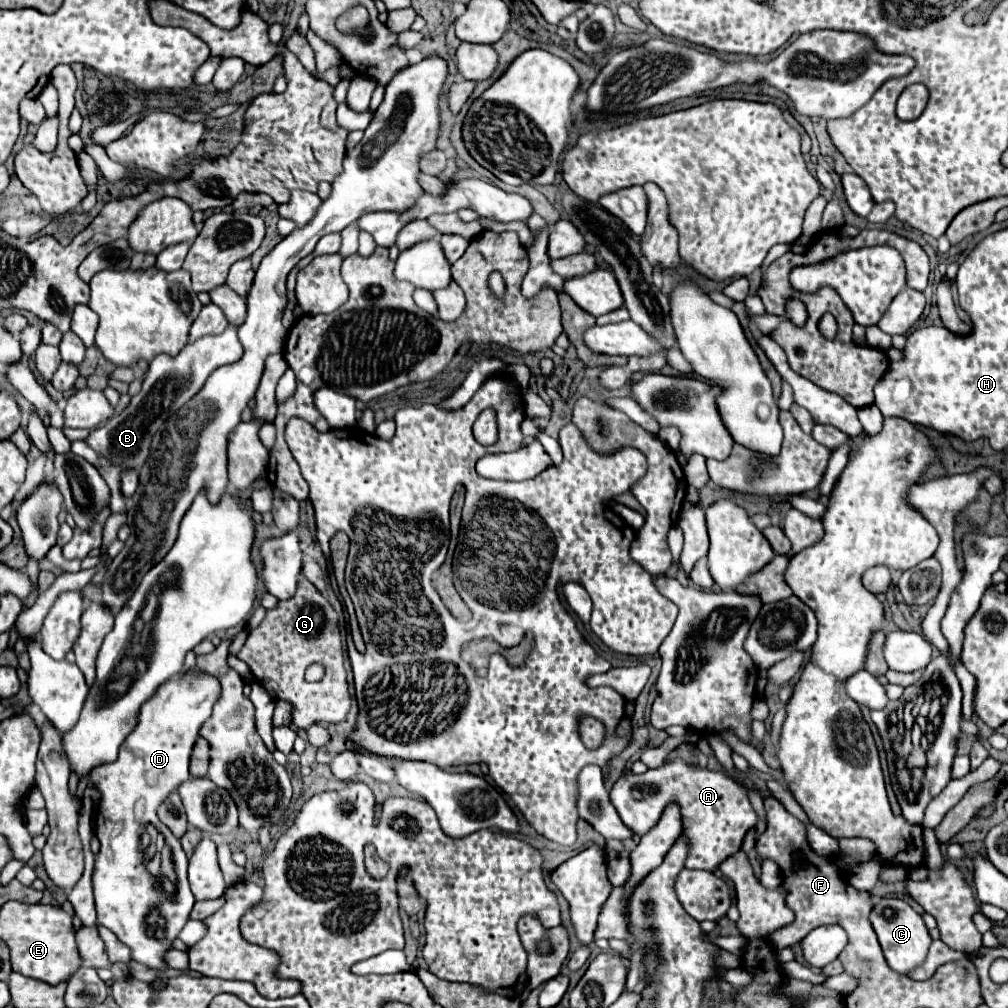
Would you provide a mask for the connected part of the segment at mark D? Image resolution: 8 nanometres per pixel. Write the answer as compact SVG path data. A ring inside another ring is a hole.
M194 669L188 675L180 675L178 679L164 683L164 687L160 687L160 691L156 691L156 697L148 699L144 703L144 707L140 709L138 725L128 735L126 743L120 747L120 755L118 755L116 763L112 763L112 765L108 763L104 767L98 767L90 775L90 779L96 783L96 789L102 793L102 803L100 803L100 811L96 817L96 837L100 841L100 853L96 855L96 865L94 865L94 897L96 897L98 923L108 927L124 945L128 945L132 949L134 961L144 963L154 969L166 969L162 955L170 949L172 941L178 937L178 933L186 925L188 915L194 905L194 895L188 887L188 877L186 877L188 859L182 849L174 849L174 853L172 853L172 861L176 863L176 891L170 897L162 897L162 893L158 891L160 879L154 877L146 869L146 863L144 863L144 855L142 855L142 847L140 847L140 835L144 831L144 825L138 825L136 805L138 805L138 813L148 813L142 809L158 809L158 805L174 789L178 789L178 785L184 783L184 779L190 779L188 763L190 763L192 743L196 743L196 739L198 739L200 723L204 723L204 719L208 719L208 715L212 713L212 705L214 705L218 693L220 693L220 683L216 683L216 679L212 679L212 675L204 675ZM152 909L158 909L160 915L166 919L166 927L160 931L160 935L156 935L158 931L152 933L150 929L146 929L146 915Z

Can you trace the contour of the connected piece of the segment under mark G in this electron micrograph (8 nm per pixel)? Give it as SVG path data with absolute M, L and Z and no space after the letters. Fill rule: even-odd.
M304 575L298 577L296 595L278 601L274 609L266 611L264 621L256 629L250 629L236 657L250 667L256 681L266 687L272 699L292 703L296 727L306 729L312 723L338 723L346 717L352 701L346 683L336 611ZM312 663L320 663L326 673L320 681L306 683L304 673Z

